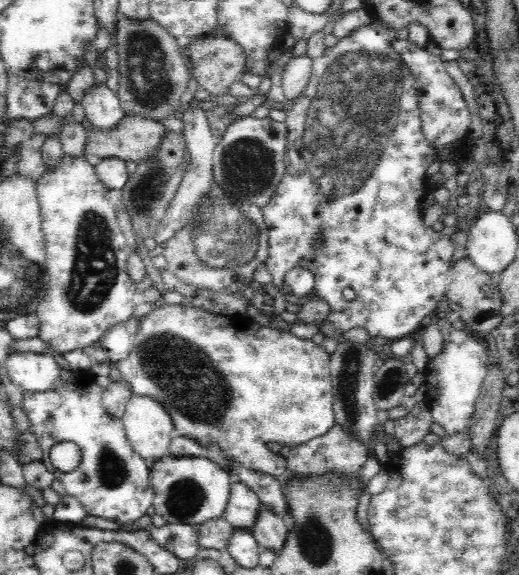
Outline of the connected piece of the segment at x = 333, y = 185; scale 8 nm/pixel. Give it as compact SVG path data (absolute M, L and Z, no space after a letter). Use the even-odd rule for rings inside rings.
M375 21L373 24L357 29L354 33L349 34L348 37L345 37L342 40L338 40L335 45L331 44L330 48L326 48L326 51L323 52L323 55L321 57L315 57L315 59L312 61L311 75L309 81L307 82L306 88L303 89L303 91L295 99L287 99L284 103L284 110L286 113L286 120L284 122L284 124L286 125L286 154L283 156L283 160L286 170L284 176L279 182L279 185L276 187L273 197L263 206L263 209L260 209L262 211L262 218L264 224L266 225L268 233L269 250L265 263L271 273L272 282L277 285L277 287L281 290L283 290L283 281L285 275L287 275L287 271L291 271L291 269L297 269L297 267L302 267L303 269L307 269L307 271L310 271L313 274L314 282L311 291L308 291L305 295L299 297L297 297L297 295L291 294L291 292L287 290L283 291L283 294L288 303L296 303L298 305L303 305L305 302L308 302L310 299L313 298L321 298L327 301L327 303L329 303L329 306L331 306L331 313L329 314L329 317L325 319L325 321L321 322L321 324L323 324L323 327L320 329L320 331L324 333L324 335L334 337L333 334L337 329L341 329L345 333L354 325L359 325L365 328L365 330L369 332L369 335L373 335L373 337L385 337L390 342L392 342L394 340L399 339L400 337L407 336L407 334L411 333L413 329L421 326L423 324L423 321L427 321L432 312L437 308L437 303L439 303L443 299L443 297L446 296L447 285L449 285L449 282L451 281L451 273L453 273L453 255L455 255L455 249L457 248L457 246L453 244L451 238L447 236L447 234L438 232L434 230L432 226L429 226L425 224L425 222L423 222L423 203L427 195L429 194L428 192L430 192L432 189L429 180L427 180L427 169L429 169L429 165L431 165L431 163L435 163L435 161L437 161L438 153L437 150L435 150L435 148L431 146L431 142L425 139L425 134L423 134L423 120L421 120L421 100L419 100L421 99L421 95L423 95L423 92L419 90L419 86L417 86L417 80L415 80L415 76L413 76L411 68L409 68L409 66L407 66L407 64L403 62L403 58L399 56L399 53L397 53L397 51L395 51L395 48L392 46L391 33L381 23ZM347 287L351 289L351 291L353 291L353 295L355 295L355 297L353 297L353 299L351 300L343 298L343 291L345 291Z

